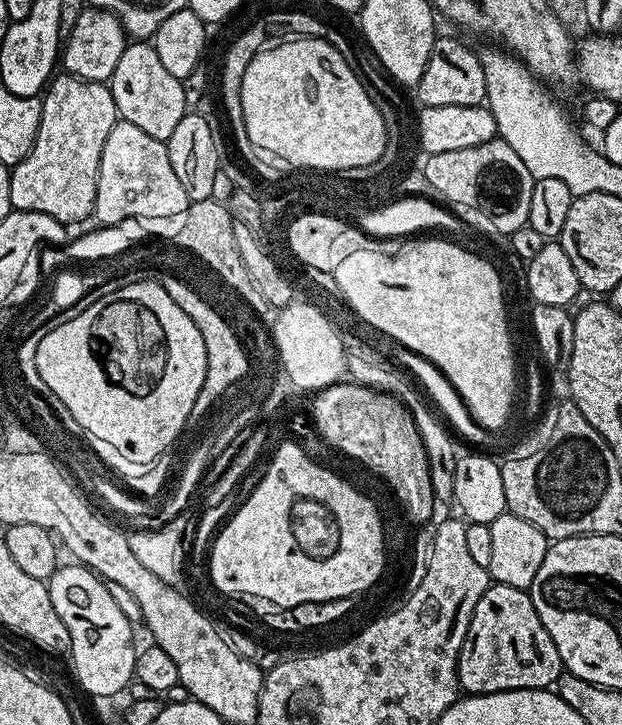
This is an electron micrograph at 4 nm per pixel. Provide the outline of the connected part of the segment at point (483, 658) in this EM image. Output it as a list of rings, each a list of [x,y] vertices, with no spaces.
[[[489,583],[486,594],[478,598],[456,673],[460,687],[469,696],[513,692],[519,688],[551,689],[562,671],[558,646],[546,634],[531,595],[523,588]]]

